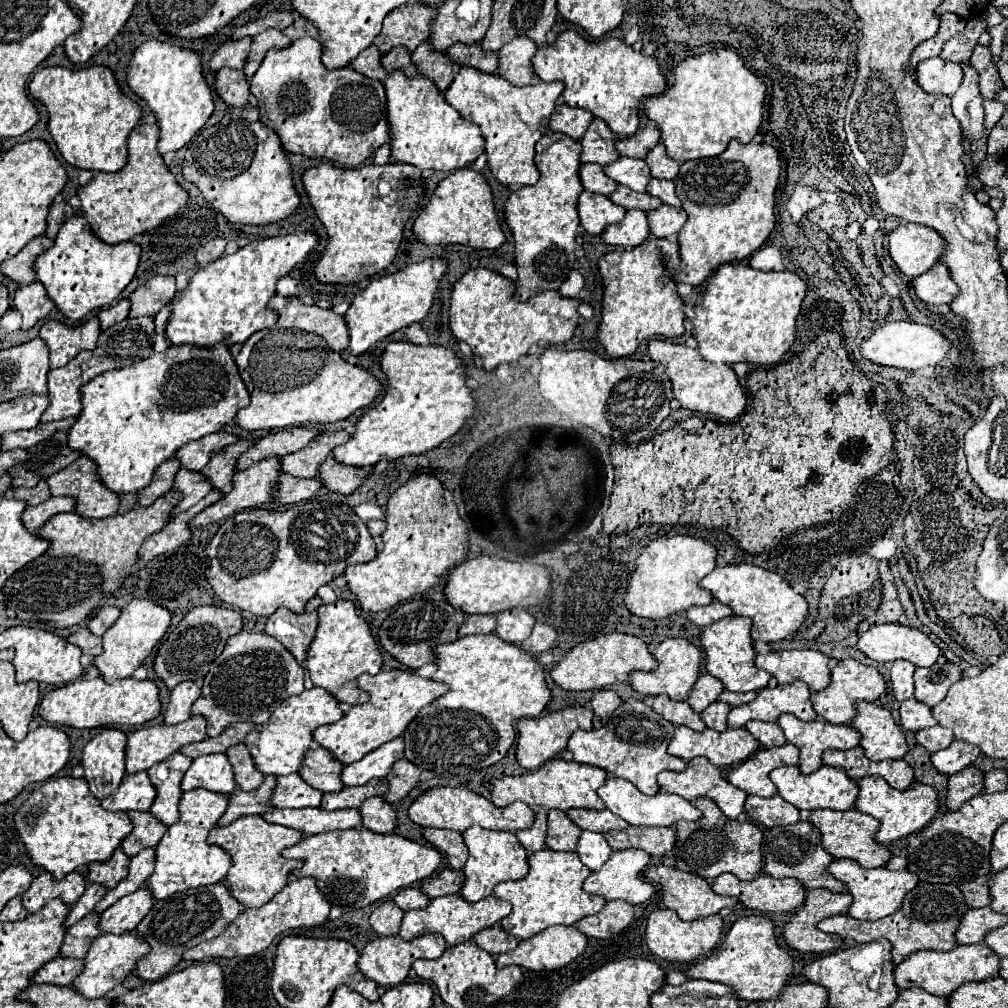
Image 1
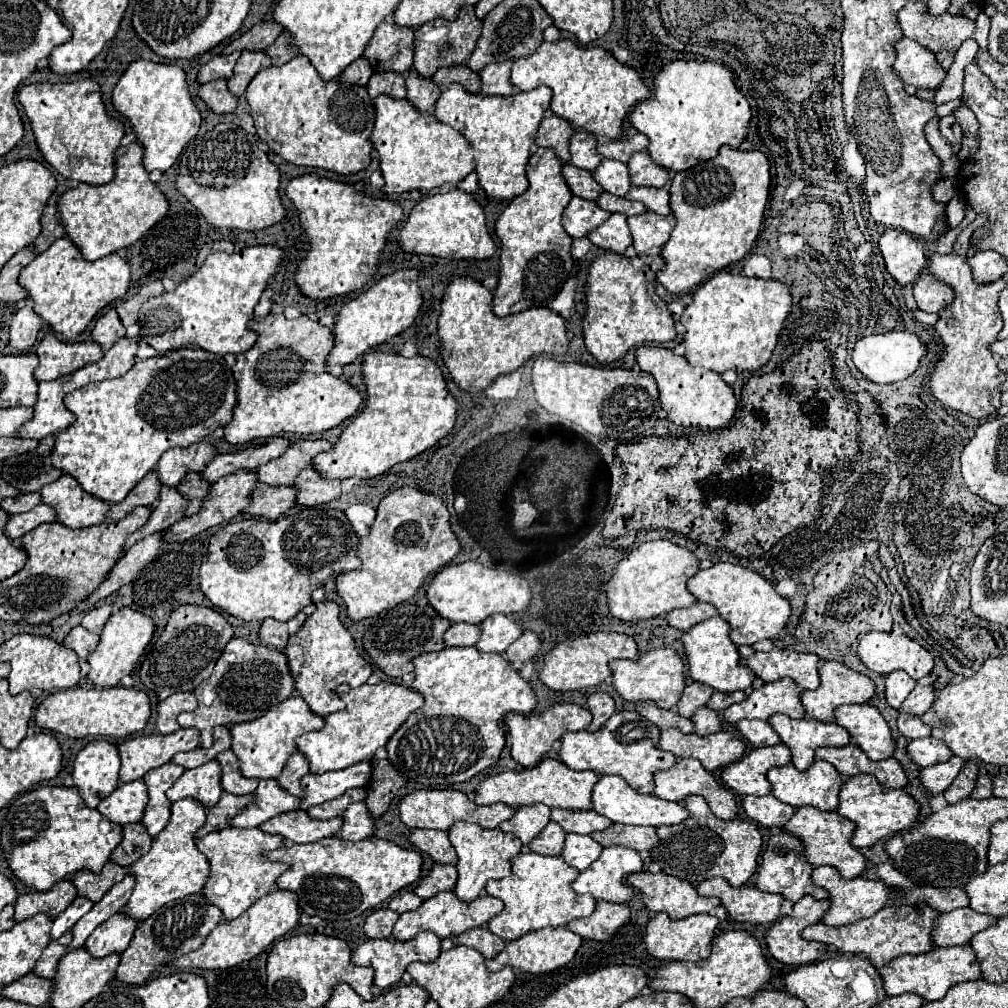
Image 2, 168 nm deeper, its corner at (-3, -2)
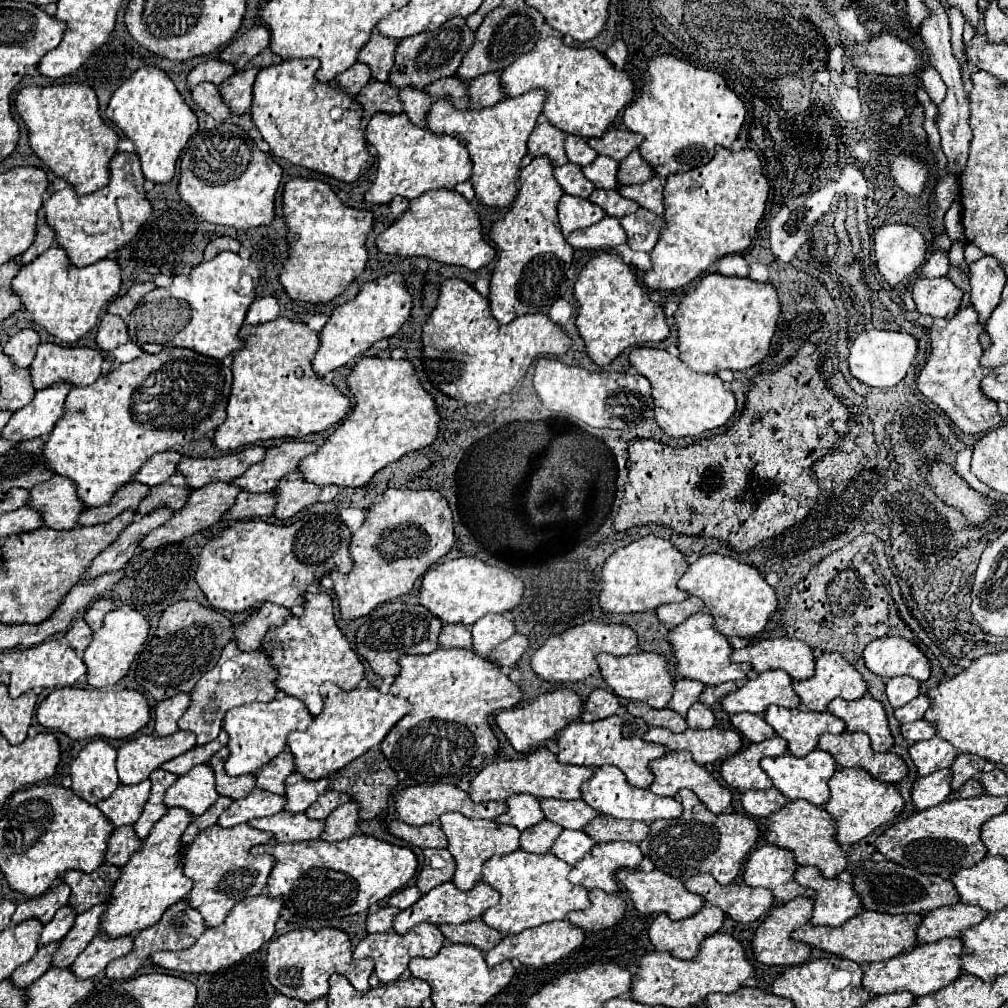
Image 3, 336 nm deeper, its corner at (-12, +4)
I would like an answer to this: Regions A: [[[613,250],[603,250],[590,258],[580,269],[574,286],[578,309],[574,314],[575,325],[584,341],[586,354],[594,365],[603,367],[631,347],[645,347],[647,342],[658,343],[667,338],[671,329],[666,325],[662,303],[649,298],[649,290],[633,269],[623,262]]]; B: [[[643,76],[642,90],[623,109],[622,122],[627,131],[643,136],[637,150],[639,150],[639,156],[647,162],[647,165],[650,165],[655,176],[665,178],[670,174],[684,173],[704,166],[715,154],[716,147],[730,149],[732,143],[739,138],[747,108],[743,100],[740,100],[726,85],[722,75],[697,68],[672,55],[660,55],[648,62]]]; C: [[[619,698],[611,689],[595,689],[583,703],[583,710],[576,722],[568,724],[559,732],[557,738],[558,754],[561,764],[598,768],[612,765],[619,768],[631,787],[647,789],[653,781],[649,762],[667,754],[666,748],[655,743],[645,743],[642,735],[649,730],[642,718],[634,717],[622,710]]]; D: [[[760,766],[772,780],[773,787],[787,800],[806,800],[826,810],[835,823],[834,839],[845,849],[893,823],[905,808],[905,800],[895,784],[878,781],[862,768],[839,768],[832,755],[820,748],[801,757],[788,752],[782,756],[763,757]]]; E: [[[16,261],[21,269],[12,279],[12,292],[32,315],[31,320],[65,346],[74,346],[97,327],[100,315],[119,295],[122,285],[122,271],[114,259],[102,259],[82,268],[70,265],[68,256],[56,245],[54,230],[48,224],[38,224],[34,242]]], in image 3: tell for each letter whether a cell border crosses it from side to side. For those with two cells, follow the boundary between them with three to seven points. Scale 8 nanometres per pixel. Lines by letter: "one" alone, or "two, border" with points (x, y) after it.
A: one
B: one
C: two, border (621, 710), (607, 717), (592, 721), (578, 720)
D: two, border (837, 767), (827, 782), (829, 797), (822, 806)
E: two, border (56, 245), (48, 247), (31, 261), (21, 266)

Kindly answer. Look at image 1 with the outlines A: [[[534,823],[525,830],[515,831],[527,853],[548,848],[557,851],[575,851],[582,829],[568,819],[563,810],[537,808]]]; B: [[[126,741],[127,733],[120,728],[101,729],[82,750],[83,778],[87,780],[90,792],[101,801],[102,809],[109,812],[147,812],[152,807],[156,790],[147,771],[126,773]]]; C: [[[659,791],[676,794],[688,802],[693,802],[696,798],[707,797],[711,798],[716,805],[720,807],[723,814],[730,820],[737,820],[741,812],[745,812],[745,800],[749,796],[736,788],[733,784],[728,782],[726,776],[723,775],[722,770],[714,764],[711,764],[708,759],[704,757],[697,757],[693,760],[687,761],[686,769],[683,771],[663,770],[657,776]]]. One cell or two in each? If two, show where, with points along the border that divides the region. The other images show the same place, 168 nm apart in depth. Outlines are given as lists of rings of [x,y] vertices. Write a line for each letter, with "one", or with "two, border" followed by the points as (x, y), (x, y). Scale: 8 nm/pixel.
A: two, border (548, 810), (546, 812), (545, 846)
B: two, border (125, 772), (119, 786), (101, 801)
C: one

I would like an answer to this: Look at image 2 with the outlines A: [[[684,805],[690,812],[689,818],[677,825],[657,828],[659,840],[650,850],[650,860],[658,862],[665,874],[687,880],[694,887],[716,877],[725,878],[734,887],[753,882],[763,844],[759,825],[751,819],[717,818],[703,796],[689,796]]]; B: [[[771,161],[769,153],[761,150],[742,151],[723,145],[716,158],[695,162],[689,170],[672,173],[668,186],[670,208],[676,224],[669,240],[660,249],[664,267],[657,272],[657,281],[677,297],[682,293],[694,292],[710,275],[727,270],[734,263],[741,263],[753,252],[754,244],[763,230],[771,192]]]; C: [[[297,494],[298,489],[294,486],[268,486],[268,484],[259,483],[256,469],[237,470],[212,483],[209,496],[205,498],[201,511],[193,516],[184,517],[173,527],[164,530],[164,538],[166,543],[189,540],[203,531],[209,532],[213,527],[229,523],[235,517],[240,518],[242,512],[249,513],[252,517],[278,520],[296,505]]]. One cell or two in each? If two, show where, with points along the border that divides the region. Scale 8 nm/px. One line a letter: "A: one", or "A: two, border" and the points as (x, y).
A: one
B: one
C: two, border (258, 482), (250, 493), (250, 504), (244, 511)

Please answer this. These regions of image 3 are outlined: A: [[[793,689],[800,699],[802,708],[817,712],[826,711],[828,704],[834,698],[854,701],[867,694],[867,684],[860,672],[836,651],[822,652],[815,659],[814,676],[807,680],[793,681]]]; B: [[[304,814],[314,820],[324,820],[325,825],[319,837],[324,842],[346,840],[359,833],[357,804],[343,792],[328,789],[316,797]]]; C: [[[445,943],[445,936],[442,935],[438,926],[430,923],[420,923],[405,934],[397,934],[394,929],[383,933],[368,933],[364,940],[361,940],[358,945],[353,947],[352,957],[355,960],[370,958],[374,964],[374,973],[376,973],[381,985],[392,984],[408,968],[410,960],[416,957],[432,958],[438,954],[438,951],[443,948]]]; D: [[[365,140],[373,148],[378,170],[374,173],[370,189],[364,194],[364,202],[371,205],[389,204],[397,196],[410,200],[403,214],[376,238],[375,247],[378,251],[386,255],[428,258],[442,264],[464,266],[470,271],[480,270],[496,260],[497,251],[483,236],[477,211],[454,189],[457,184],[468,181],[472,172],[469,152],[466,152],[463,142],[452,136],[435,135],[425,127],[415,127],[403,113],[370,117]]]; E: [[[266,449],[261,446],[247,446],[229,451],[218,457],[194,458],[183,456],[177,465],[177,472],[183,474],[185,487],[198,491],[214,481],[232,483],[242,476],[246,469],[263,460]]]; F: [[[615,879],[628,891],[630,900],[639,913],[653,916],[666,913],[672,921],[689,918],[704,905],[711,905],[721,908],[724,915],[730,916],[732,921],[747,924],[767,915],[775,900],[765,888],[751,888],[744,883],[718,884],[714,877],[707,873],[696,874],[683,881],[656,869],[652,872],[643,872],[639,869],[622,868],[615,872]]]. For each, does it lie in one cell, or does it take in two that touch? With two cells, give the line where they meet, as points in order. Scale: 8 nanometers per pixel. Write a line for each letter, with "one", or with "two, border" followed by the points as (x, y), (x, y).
A: one
B: two, border (350, 801), (342, 803), (323, 819)
C: one
D: two, border (454, 190), (442, 188), (429, 190), (410, 200)
E: one
F: two, border (683, 881), (682, 883), (685, 888), (699, 895), (705, 904)

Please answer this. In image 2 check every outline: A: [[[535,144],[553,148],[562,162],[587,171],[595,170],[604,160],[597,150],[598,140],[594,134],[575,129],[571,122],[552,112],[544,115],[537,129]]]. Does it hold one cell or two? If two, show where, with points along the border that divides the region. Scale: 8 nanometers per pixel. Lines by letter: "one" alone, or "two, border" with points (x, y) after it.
A: two, border (576, 129), (568, 145), (570, 162)

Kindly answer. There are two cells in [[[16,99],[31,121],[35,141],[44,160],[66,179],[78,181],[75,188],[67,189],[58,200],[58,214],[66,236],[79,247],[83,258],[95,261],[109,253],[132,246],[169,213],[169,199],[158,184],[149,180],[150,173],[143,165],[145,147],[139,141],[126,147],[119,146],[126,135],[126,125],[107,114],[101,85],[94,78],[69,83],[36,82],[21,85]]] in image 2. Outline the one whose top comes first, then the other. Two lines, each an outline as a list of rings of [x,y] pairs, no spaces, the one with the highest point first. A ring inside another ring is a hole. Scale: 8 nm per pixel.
[[[94,78],[69,83],[36,82],[21,85],[17,101],[31,121],[44,160],[66,179],[103,185],[115,176],[115,151],[126,135],[126,125],[107,114],[101,85]]]
[[[139,141],[121,146],[115,151],[115,176],[111,182],[103,185],[78,182],[58,200],[59,221],[83,258],[95,261],[132,246],[169,213],[169,199],[158,184],[149,180],[150,173],[143,165],[144,154],[145,147]]]

